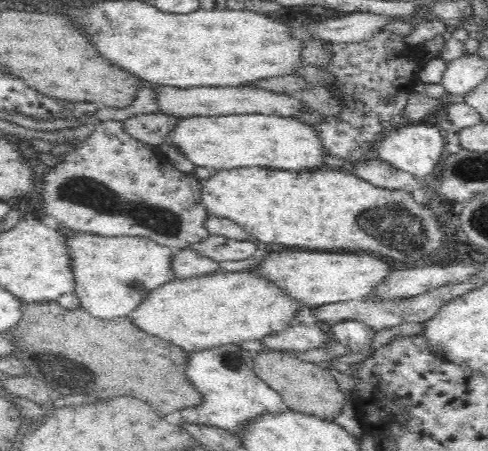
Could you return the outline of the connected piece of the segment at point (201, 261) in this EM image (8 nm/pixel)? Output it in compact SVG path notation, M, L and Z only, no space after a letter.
M194 248L176 252L173 257L173 268L180 279L222 271L220 261L208 257Z

